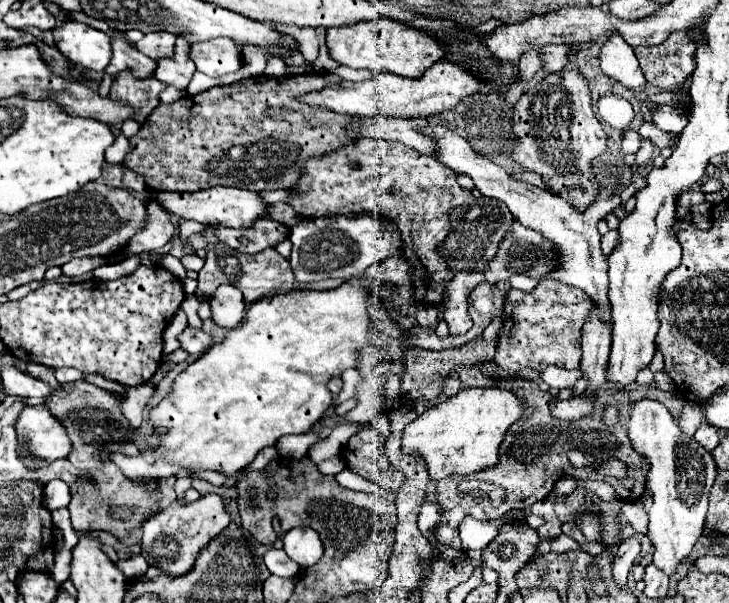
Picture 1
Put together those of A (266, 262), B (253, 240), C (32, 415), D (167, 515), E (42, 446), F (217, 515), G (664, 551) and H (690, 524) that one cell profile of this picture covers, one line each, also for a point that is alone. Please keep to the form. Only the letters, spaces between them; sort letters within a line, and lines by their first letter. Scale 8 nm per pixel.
A
B
C E
D F
G H

